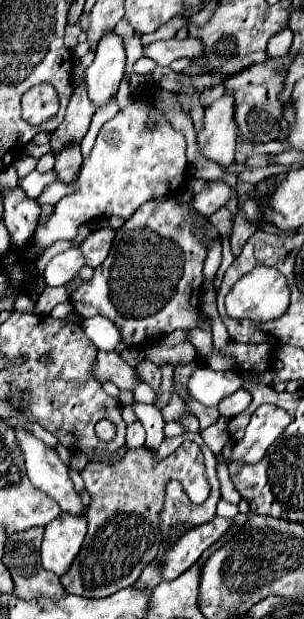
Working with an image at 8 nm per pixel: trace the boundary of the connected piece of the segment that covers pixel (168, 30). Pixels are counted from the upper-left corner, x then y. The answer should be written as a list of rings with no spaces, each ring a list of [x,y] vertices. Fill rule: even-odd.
[[[173,17],[173,19],[169,19],[165,25],[161,25],[153,35],[151,35],[151,33],[149,33],[149,35],[143,35],[141,41],[143,41],[143,45],[147,45],[149,41],[155,41],[155,39],[173,39],[175,33],[177,33],[183,25],[185,25],[185,19],[183,19],[183,17]]]

